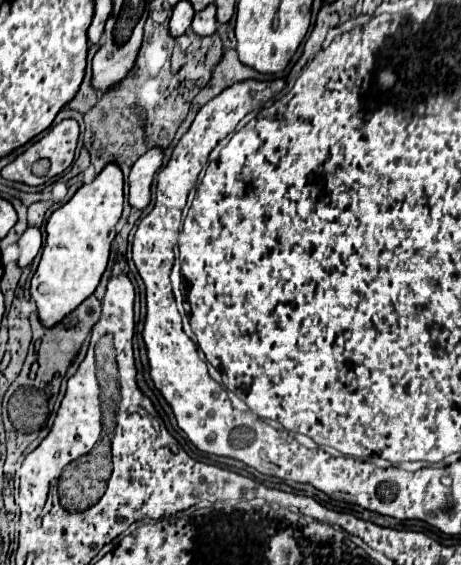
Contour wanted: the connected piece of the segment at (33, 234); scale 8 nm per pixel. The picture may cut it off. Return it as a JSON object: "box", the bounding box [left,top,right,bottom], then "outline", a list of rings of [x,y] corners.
{"box":[18,226,42,268],"outline":[[[34,226],[34,228],[28,228],[22,238],[18,240],[18,246],[20,246],[20,256],[18,256],[18,266],[20,268],[26,268],[32,264],[32,260],[36,258],[40,246],[42,246],[42,236],[40,236],[40,228]]]}

